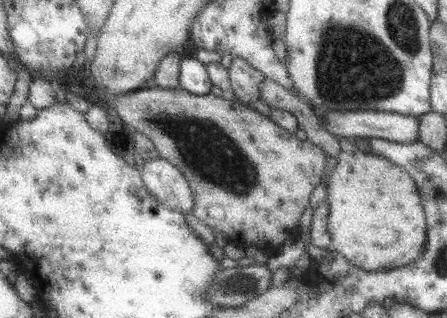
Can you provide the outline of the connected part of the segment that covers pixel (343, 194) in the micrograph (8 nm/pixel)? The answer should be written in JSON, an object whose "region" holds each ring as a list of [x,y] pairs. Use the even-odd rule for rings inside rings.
{"region":[[[338,137],[338,140],[340,141],[341,151],[335,157],[335,167],[331,170],[331,173],[328,173],[328,180],[326,183],[326,202],[329,206],[328,230],[332,237],[332,246],[330,249],[337,251],[339,255],[343,255],[349,263],[353,263],[356,267],[369,271],[393,270],[409,265],[409,263],[413,263],[413,261],[417,261],[417,259],[423,255],[423,251],[425,251],[425,244],[427,243],[427,233],[425,233],[425,231],[427,231],[427,225],[425,225],[426,215],[415,180],[408,171],[405,171],[396,163],[389,161],[389,159],[382,158],[375,153],[368,154],[365,153],[365,151],[361,151],[361,149],[357,148],[356,142],[352,139]]]}

